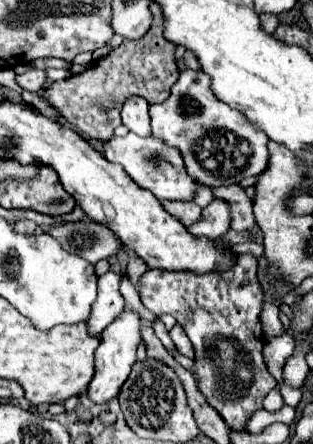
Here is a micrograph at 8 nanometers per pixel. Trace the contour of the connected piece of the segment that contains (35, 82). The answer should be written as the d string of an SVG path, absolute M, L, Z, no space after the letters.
M30 68L28 72L16 76L16 82L18 82L24 90L36 90L36 92L44 88L46 80L48 80L46 72L44 72L44 70L38 70L38 68Z

